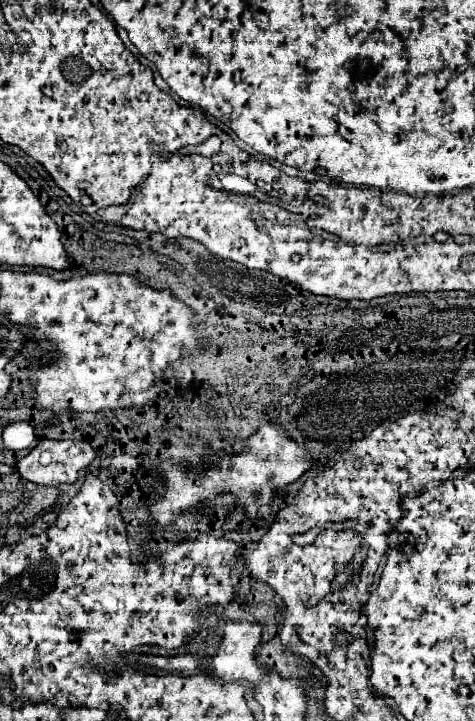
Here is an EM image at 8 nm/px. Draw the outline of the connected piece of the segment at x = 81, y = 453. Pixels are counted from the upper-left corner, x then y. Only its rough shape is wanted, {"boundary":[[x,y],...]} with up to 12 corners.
{"boundary":[[42,440],[16,470],[38,486],[78,480],[88,442]]}

